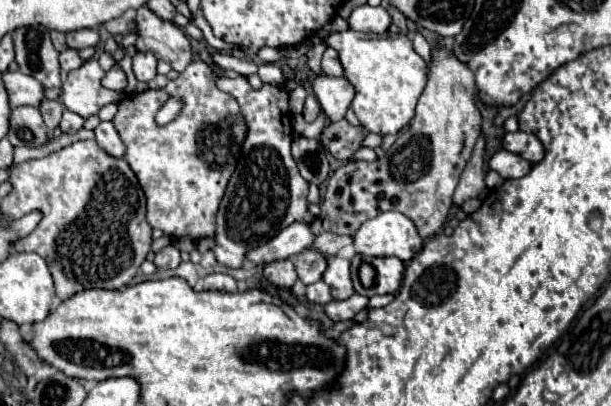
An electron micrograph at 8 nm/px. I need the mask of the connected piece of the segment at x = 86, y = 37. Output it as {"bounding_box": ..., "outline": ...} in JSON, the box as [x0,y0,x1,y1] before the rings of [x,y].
{"bounding_box":[67,30,99,50],"outline":[[[75,30],[75,32],[67,32],[67,46],[73,50],[81,50],[81,48],[89,48],[95,46],[99,42],[99,34],[95,30]]]}

